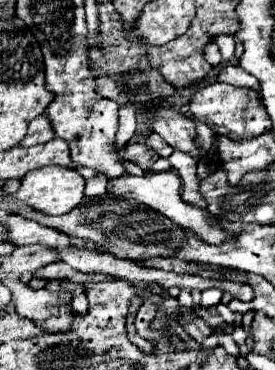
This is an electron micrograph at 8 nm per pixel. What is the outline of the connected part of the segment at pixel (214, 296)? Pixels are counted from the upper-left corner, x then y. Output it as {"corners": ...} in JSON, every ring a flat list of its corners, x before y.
{"corners":[[211,288,211,290,205,290,203,294,201,294,201,306,215,306,215,304,219,304,221,302,221,296,223,296,223,292,221,290,217,290,217,288]]}

